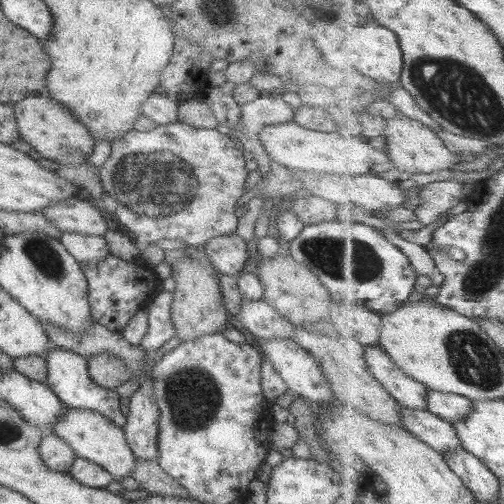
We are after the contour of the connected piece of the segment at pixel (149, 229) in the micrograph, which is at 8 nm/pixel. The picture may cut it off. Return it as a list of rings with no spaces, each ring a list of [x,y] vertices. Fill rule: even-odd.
[[[179,120],[171,124],[156,124],[155,128],[152,128],[149,132],[139,132],[138,130],[131,129],[117,140],[111,141],[109,156],[98,169],[99,180],[104,192],[113,197],[119,204],[114,212],[117,214],[121,226],[124,226],[125,230],[129,232],[134,245],[137,246],[137,250],[143,250],[145,246],[156,240],[161,240],[161,238],[178,238],[179,240],[182,240],[186,246],[200,247],[205,241],[211,240],[214,236],[227,234],[236,230],[238,219],[237,216],[235,216],[234,210],[238,206],[237,202],[239,201],[240,196],[246,192],[243,185],[245,184],[245,179],[248,174],[244,165],[248,156],[242,156],[241,152],[241,150],[235,148],[228,135],[221,134],[216,129],[193,128],[193,126],[189,126]]]

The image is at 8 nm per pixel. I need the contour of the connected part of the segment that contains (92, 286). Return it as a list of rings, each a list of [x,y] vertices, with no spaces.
[[[107,253],[98,261],[80,262],[87,283],[87,302],[93,321],[105,328],[119,332],[133,314],[144,304],[151,302],[156,295],[159,278],[152,267],[148,267],[142,258],[126,261],[114,254]]]

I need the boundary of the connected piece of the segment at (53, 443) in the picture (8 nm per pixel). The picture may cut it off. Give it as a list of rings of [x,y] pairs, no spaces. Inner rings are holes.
[[[52,432],[44,433],[41,436],[39,446],[36,449],[45,466],[55,472],[67,472],[76,457],[71,447]]]

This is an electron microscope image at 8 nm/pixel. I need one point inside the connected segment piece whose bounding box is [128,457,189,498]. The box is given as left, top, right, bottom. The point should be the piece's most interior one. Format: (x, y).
(149, 476)

